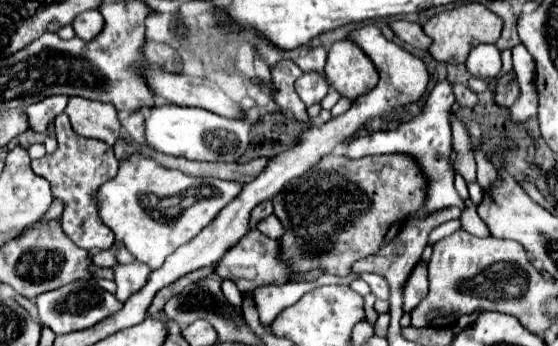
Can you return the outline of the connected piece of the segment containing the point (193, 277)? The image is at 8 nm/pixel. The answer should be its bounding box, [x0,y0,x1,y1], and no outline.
[146,267,214,317]

